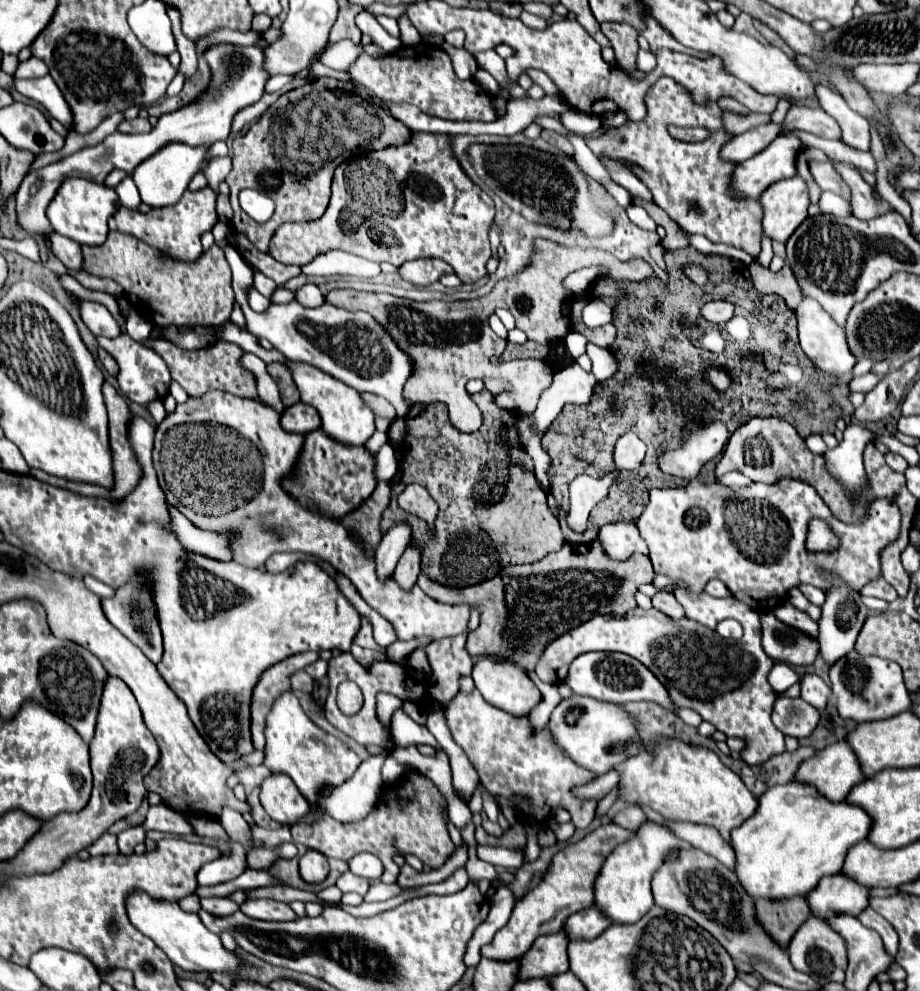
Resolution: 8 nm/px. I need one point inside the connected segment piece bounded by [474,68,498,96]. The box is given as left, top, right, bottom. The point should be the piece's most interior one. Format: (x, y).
(485, 79)

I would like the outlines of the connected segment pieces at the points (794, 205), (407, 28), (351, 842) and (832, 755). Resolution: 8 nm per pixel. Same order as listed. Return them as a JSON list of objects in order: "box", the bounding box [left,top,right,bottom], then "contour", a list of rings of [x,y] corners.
[{"box":[760,176,810,242],"contour":[[[800,176],[774,182],[762,192],[760,204],[764,210],[764,236],[776,242],[786,242],[806,218],[810,204],[806,182]]]},{"box":[398,14,420,46],"contour":[[[402,14],[398,18],[398,26],[400,26],[400,42],[404,46],[414,46],[420,42],[420,32],[412,26],[410,18],[406,18],[406,14]]]},{"box":[292,770,456,882],"contour":[[[420,770],[406,772],[398,782],[382,784],[380,798],[370,814],[360,822],[338,822],[332,816],[322,814],[312,824],[298,822],[292,826],[294,842],[300,842],[326,856],[348,860],[356,852],[372,852],[384,864],[382,882],[396,882],[398,866],[394,864],[396,854],[418,854],[418,858],[430,866],[440,868],[450,858],[456,846],[448,834],[448,802],[438,786],[424,776]]]},{"box":[794,740,864,802],"contour":[[[840,740],[804,760],[794,772],[794,782],[810,784],[828,802],[842,802],[852,786],[860,784],[864,774],[850,746]]]}]

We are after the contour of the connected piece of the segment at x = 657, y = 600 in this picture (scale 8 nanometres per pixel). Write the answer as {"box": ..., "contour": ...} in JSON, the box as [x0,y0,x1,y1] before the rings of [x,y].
{"box":[652,590,684,620],"contour":[[[660,590],[660,592],[652,598],[652,604],[654,604],[656,610],[664,612],[668,618],[678,620],[678,618],[684,616],[684,610],[682,610],[682,606],[678,604],[678,600],[674,598],[674,594],[670,594],[670,592],[666,592],[666,590]]]}

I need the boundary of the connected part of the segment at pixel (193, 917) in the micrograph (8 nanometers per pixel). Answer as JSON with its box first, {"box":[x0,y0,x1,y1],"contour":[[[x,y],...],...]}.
{"box":[126,892,244,974],"contour":[[[134,892],[130,896],[130,900],[126,900],[126,912],[130,922],[148,938],[152,938],[156,942],[158,948],[162,948],[166,952],[166,956],[174,962],[174,966],[182,968],[182,970],[190,970],[190,972],[224,972],[224,974],[236,974],[244,962],[238,958],[236,952],[230,952],[222,946],[220,938],[216,934],[212,934],[210,930],[206,930],[206,926],[202,926],[202,920],[198,914],[192,912],[184,912],[178,902],[170,904],[170,902],[158,902],[154,898],[150,898],[148,894],[142,892]]]}

